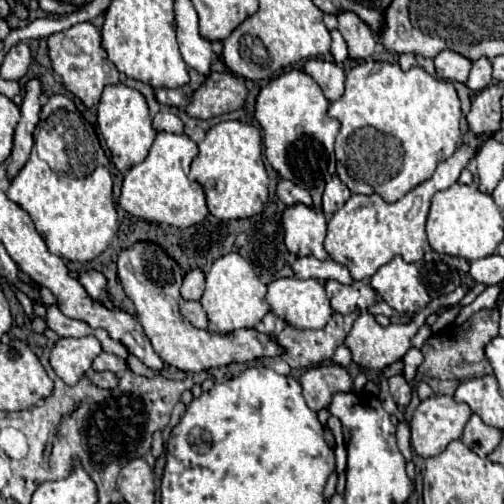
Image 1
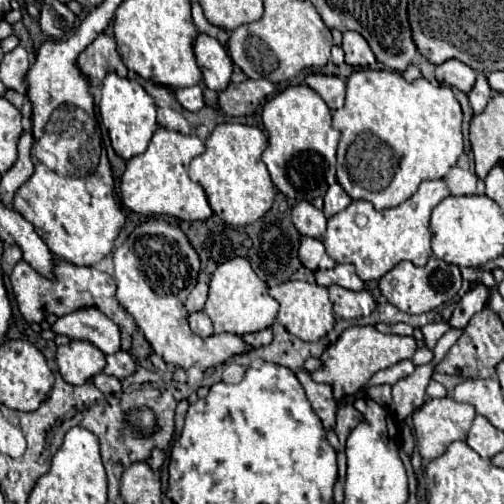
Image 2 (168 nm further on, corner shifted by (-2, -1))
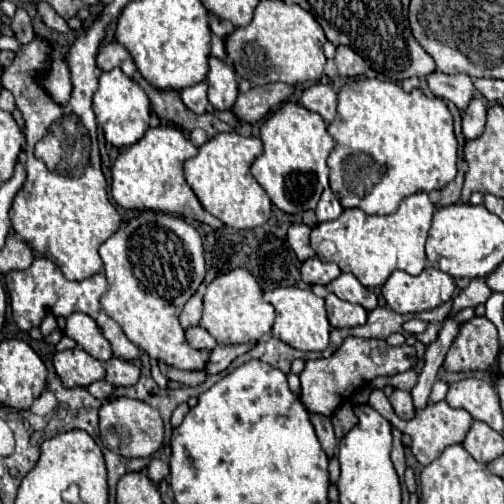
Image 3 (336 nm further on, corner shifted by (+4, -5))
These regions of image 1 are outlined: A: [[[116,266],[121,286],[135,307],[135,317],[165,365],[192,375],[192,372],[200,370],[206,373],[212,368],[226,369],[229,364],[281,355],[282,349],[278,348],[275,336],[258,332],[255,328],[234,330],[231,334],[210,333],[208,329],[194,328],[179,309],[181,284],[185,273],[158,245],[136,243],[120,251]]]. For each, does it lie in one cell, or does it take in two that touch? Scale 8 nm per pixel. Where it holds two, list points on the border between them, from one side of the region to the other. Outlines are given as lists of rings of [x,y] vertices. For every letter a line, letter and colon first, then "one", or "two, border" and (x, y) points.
A: one

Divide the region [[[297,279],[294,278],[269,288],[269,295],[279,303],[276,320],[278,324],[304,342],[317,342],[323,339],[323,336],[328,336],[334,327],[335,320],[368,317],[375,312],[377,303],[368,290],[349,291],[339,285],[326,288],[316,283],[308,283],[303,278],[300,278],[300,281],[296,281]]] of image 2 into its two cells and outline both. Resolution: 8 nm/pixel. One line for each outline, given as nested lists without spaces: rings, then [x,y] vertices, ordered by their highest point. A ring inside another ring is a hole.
[[[294,278],[269,288],[269,295],[279,303],[276,321],[298,339],[302,339],[304,342],[317,342],[323,339],[323,336],[328,336],[335,324],[329,291],[328,288],[316,283],[308,283],[303,278],[300,278],[300,281],[296,281],[297,279]]]
[[[339,285],[328,288],[335,320],[368,317],[375,312],[377,303],[368,290],[349,291]]]

